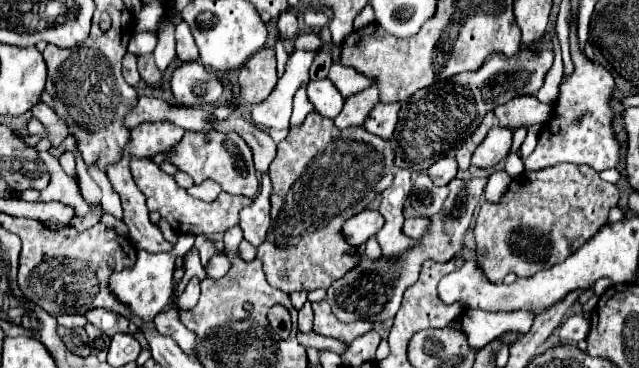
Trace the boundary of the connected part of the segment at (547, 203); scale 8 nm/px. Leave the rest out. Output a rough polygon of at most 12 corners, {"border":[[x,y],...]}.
{"border":[[584,164],[482,204],[476,262],[530,278],[584,246],[618,188]]}

